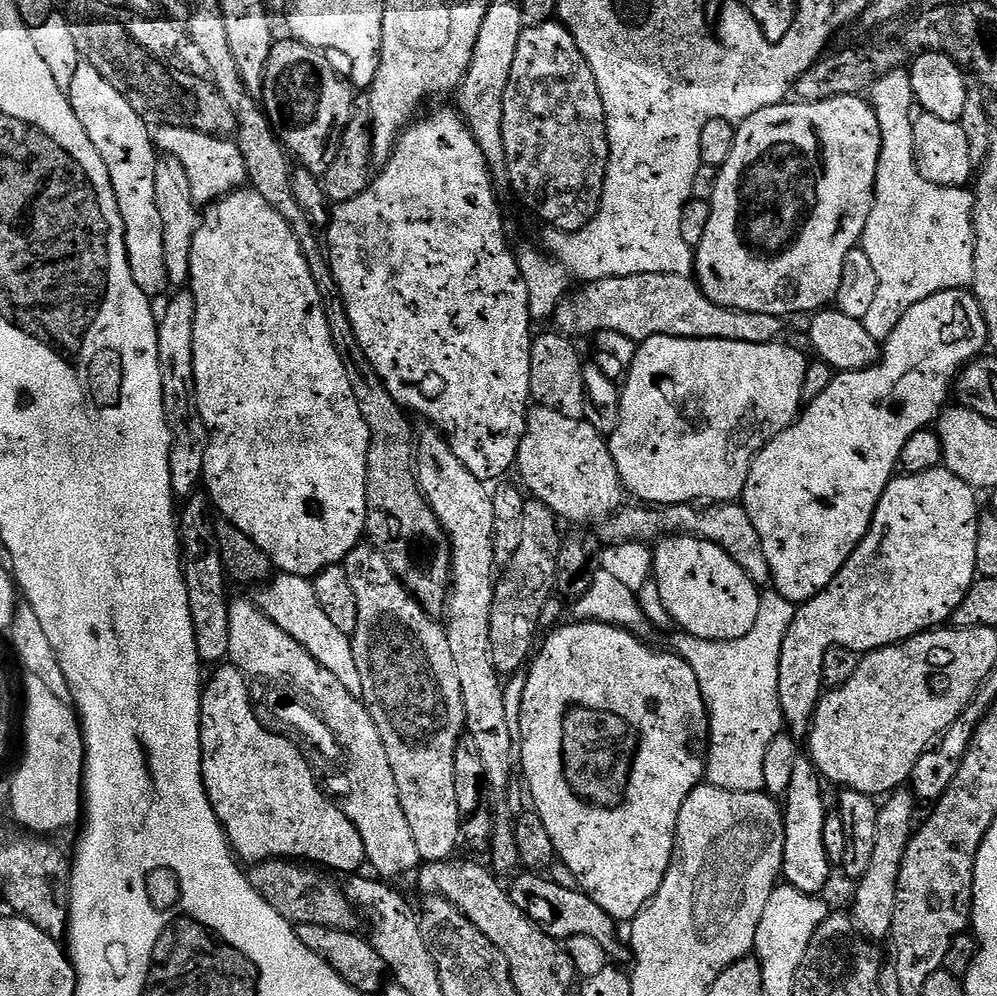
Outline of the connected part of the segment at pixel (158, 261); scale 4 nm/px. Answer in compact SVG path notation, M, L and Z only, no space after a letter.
M81 62L67 94L74 114L78 114L78 122L82 122L86 134L90 134L90 142L94 142L94 150L98 150L102 162L106 162L124 223L130 274L134 274L134 282L138 282L142 294L149 298L163 296L170 285L162 251L162 214L158 214L158 198L154 194L158 149L153 133L134 106L130 106L130 102L126 102L126 98L122 98L122 94L94 70L94 66Z

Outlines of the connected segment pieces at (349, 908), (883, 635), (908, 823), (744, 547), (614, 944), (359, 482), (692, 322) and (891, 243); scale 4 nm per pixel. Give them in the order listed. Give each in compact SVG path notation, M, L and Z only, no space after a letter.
M288 858L253 863L246 875L252 888L258 890L258 894L262 894L262 898L266 898L266 902L270 902L270 906L274 906L274 910L278 910L278 914L282 914L282 918L286 918L294 926L309 924L343 932L357 931L357 909L348 901L343 887L331 880L331 875Z
M943 466L930 470L926 474L914 474L913 476L900 474L888 483L882 498L878 502L868 533L864 535L862 542L846 562L846 566L842 566L842 570L834 578L834 582L830 582L830 586L826 586L826 590L822 590L815 598L807 600L805 604L797 607L794 622L790 622L790 630L786 630L786 638L782 642L780 665L778 666L778 698L784 711L784 727L795 740L798 742L807 741L808 731L812 729L812 716L816 712L816 706L820 703L822 695L822 685L824 683L822 678L822 658L826 658L826 650L845 648L861 654L877 652L880 648L889 648L891 644L901 644L903 640L909 640L912 636L918 636L922 632L935 629L937 626L951 621L954 610L958 610L958 606L962 606L962 598L966 598L966 594L978 579L974 550L978 542L980 516L978 511L976 512L976 496L978 496L977 489L971 488L966 482L962 482L962 478L958 478Z
M907 787L897 788L883 803L879 805L874 854L870 854L870 866L866 866L866 874L862 874L862 878L855 881L856 897L853 898L850 909L852 920L860 929L861 936L873 942L887 941L892 931L898 894L898 874L902 858L906 858L906 846L912 841L914 825L917 823L918 801Z
M708 502L703 506L691 503L636 507L640 508L625 506L603 521L605 541L613 544L632 541L656 542L669 534L696 536L699 540L709 540L722 546L722 550L726 550L726 554L730 554L730 558L734 558L734 562L738 562L742 570L746 570L746 574L757 586L771 585L772 575L766 562L766 553L762 551L762 538L758 538L758 530L754 530L754 522L750 522L750 514L743 503Z
M524 870L520 873L521 876L516 874L511 877L512 884L510 883L508 888L508 896L514 902L514 906L518 906L518 910L522 910L522 914L534 921L547 936L561 942L567 942L575 936L594 938L594 942L598 942L598 946L602 946L602 950L606 950L606 954L613 961L620 962L624 952L626 956L625 945L623 948L616 937L617 921L613 920L610 914L606 914L606 910L602 910L602 906L598 906L594 898L580 891L579 887L558 886L551 878L544 877L543 880L540 877L543 875L535 871Z
M245 186L235 192L229 192L227 196L220 197L219 200L207 205L203 209L200 217L200 229L194 234L192 242L192 253L190 254L190 270L188 271L190 281L190 291L194 298L194 378L196 379L196 410L199 412L202 422L208 431L208 449L206 450L206 462L204 463L203 487L206 489L208 499L212 501L212 507L217 513L220 512L225 521L234 526L238 526L238 530L242 530L242 534L246 534L246 538L253 540L268 557L271 558L273 565L281 573L290 576L307 576L314 578L322 570L326 570L335 564L343 564L344 559L356 549L356 545L361 543L362 537L365 535L365 524L367 522L367 451L370 450L370 430L363 421L361 411L358 410L358 402L354 402L354 390L350 390L350 382L346 379L346 369L342 367L342 358L338 358L338 350L334 350L334 338L330 338L330 326L326 326L326 310L322 306L322 294L318 294L318 286L314 286L314 278L310 278L310 266L306 266L306 258L304 252L298 246L298 238L294 238L294 230L290 230L290 226L286 222L286 218L282 218L282 214L278 214L278 210L274 210L274 206L270 206L270 202L266 202L266 198L262 198L262 194L252 191L251 187Z
M634 274L626 278L606 278L605 280L593 280L585 283L583 286L577 287L573 296L568 296L559 301L556 305L556 315L554 317L554 324L563 335L569 338L577 338L576 336L588 336L601 332L601 330L618 330L618 334L626 334L626 338L637 342L646 342L655 336L677 336L678 338L686 338L690 342L698 340L725 340L726 342L750 342L751 344L775 344L778 337L785 331L785 321L781 317L774 314L754 314L746 310L734 310L733 308L723 308L714 302L710 302L710 298L706 298L706 294L700 289L699 283L695 279L679 276L678 274Z
M907 71L891 72L882 78L879 84L870 90L872 109L878 114L878 126L882 130L882 150L878 158L878 174L876 175L876 197L870 210L870 218L866 222L866 230L862 247L866 258L874 265L878 273L878 295L863 320L870 338L883 342L890 338L894 326L902 322L902 314L910 310L910 306L918 306L926 298L939 292L967 289L974 278L974 250L976 235L972 229L972 213L974 196L971 191L959 188L943 188L926 178L916 165L914 150L914 97L912 95L912 77Z

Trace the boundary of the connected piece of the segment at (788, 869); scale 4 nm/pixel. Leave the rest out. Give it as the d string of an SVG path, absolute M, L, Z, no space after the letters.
M797 753L793 765L793 774L787 787L782 807L784 809L784 846L782 876L791 887L803 893L819 895L823 893L832 865L823 845L823 827L828 813L824 802L822 778L813 766L810 756Z

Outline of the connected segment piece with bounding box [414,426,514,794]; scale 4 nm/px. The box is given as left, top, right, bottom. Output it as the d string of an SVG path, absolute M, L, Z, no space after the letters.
M425 427L425 432L414 440L414 467L416 481L420 483L420 493L428 499L428 505L434 510L438 522L448 533L452 543L452 583L446 605L446 631L450 642L450 655L454 657L454 666L458 670L458 682L462 686L462 706L464 707L464 727L466 735L474 738L478 746L482 763L486 770L488 785L493 793L504 794L508 784L514 777L514 720L508 717L508 700L504 697L504 684L496 671L490 650L490 614L494 606L496 580L492 568L497 567L494 550L494 506L489 485L483 480L474 478L462 462L458 462L458 454L449 446L443 432L435 427Z

